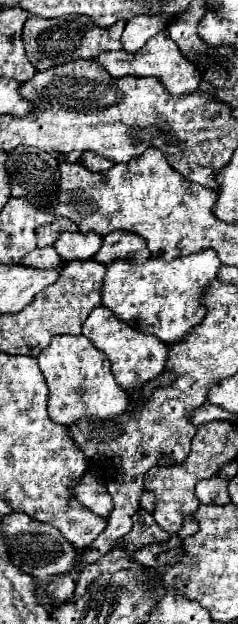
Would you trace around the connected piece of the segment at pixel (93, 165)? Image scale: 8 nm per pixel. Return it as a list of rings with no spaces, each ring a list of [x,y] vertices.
[[[92,150],[82,152],[82,154],[80,154],[80,158],[78,158],[78,162],[80,162],[84,168],[88,168],[90,172],[106,172],[108,168],[112,168],[112,166],[114,166],[114,162],[112,162],[112,160],[104,158],[104,156],[100,156],[100,154],[92,152]]]

